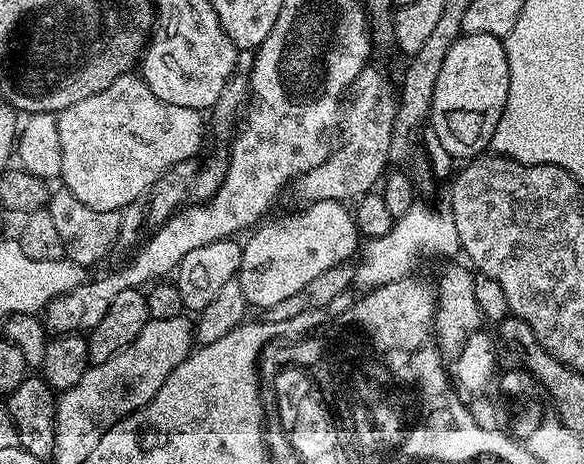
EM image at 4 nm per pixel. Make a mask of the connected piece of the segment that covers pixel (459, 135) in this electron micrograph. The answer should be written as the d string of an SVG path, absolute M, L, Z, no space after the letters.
M473 33L460 35L458 41L445 53L445 65L441 65L441 73L437 77L437 85L433 89L433 105L429 127L435 130L439 143L458 161L467 161L478 157L490 148L491 138L497 129L497 121L501 121L501 113L505 101L509 97L509 61L505 53L505 42L500 36L489 33Z

